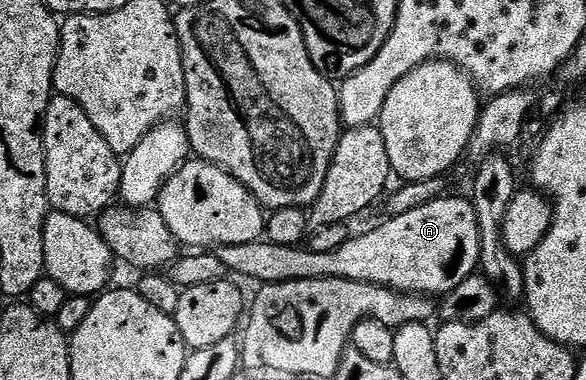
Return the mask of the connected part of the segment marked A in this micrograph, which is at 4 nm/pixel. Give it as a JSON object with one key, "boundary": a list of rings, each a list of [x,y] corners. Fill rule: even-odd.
{"boundary":[[[467,197],[436,198],[430,204],[422,204],[422,208],[385,219],[381,226],[357,238],[356,235],[350,236],[330,252],[314,252],[310,248],[279,246],[267,240],[257,240],[250,244],[217,246],[214,253],[222,264],[226,264],[229,275],[237,279],[253,278],[259,284],[345,278],[385,286],[387,290],[398,290],[402,294],[443,296],[458,288],[462,280],[477,273],[480,265],[478,216]]]}

